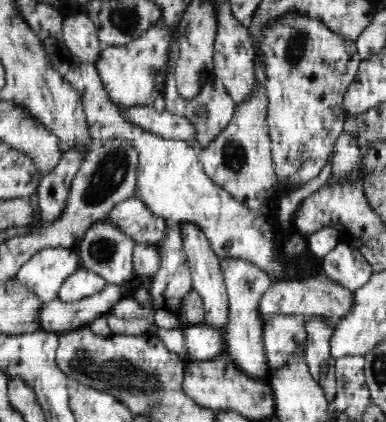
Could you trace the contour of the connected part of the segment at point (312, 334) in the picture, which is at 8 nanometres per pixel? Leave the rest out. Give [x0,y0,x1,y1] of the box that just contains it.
[304,316,336,403]

